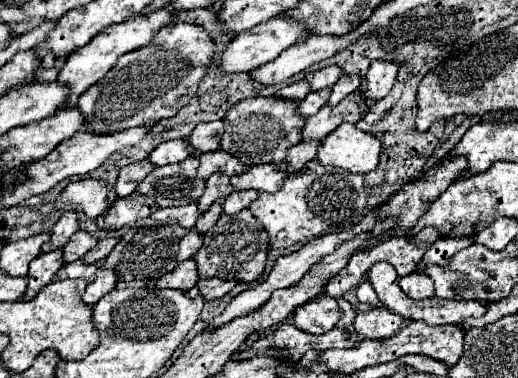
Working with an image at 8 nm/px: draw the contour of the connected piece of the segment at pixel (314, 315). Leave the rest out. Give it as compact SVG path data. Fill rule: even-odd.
M319 295L293 311L293 325L299 327L301 331L321 335L331 331L339 321L339 317L341 311L337 301L327 295Z

